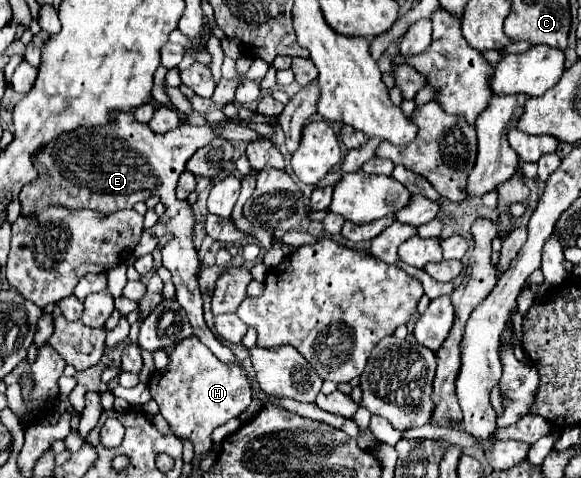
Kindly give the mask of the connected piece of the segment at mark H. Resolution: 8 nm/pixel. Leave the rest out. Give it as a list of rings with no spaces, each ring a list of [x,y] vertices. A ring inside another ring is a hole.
[[[190,336],[176,344],[170,354],[168,366],[160,372],[154,372],[148,388],[152,398],[160,406],[160,414],[170,424],[172,434],[192,440],[198,456],[210,450],[212,430],[228,422],[230,418],[240,416],[252,400],[246,370],[238,364],[220,362],[196,336]]]

